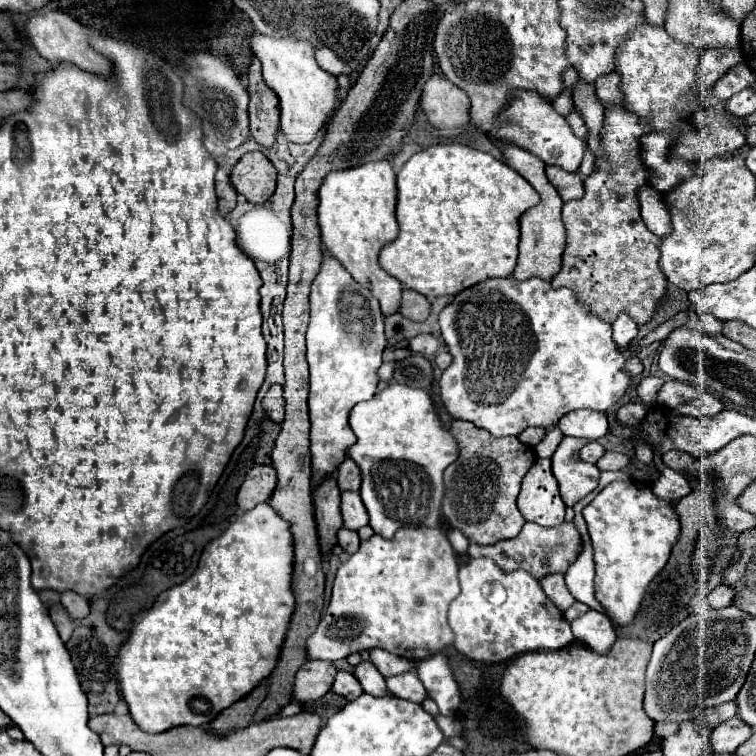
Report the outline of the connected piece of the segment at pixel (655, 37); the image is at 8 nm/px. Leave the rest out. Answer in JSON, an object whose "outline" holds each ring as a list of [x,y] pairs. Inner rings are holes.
{"outline":[[[640,23],[630,29],[630,35],[616,49],[616,65],[614,71],[620,75],[620,91],[624,95],[624,107],[642,121],[642,125],[650,127],[652,133],[666,133],[666,129],[678,129],[678,141],[674,141],[674,149],[670,149],[670,157],[680,157],[682,161],[698,163],[714,157],[722,157],[746,145],[746,135],[740,131],[736,117],[726,109],[726,101],[718,101],[710,97],[710,93],[700,93],[696,87],[698,81],[698,63],[700,51],[692,45],[682,45],[682,41],[674,41],[660,25]]]}

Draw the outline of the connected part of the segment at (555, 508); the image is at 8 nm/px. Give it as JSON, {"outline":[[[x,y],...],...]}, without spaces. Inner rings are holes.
{"outline":[[[538,459],[524,477],[518,495],[518,509],[526,521],[538,525],[558,525],[564,521],[564,501],[558,495],[556,479],[550,471],[550,459]]]}

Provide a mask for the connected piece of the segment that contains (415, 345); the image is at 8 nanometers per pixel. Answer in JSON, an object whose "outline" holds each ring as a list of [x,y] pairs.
{"outline":[[[416,335],[408,339],[408,349],[414,353],[422,353],[426,357],[432,357],[438,349],[438,339],[434,335]]]}

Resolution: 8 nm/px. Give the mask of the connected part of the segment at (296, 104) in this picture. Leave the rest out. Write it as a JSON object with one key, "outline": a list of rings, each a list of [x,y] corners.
{"outline":[[[254,31],[250,47],[262,63],[266,85],[280,99],[280,127],[286,139],[292,143],[310,143],[316,139],[326,117],[336,107],[336,77],[318,67],[314,59],[314,47],[308,41],[296,37],[270,37]]]}

